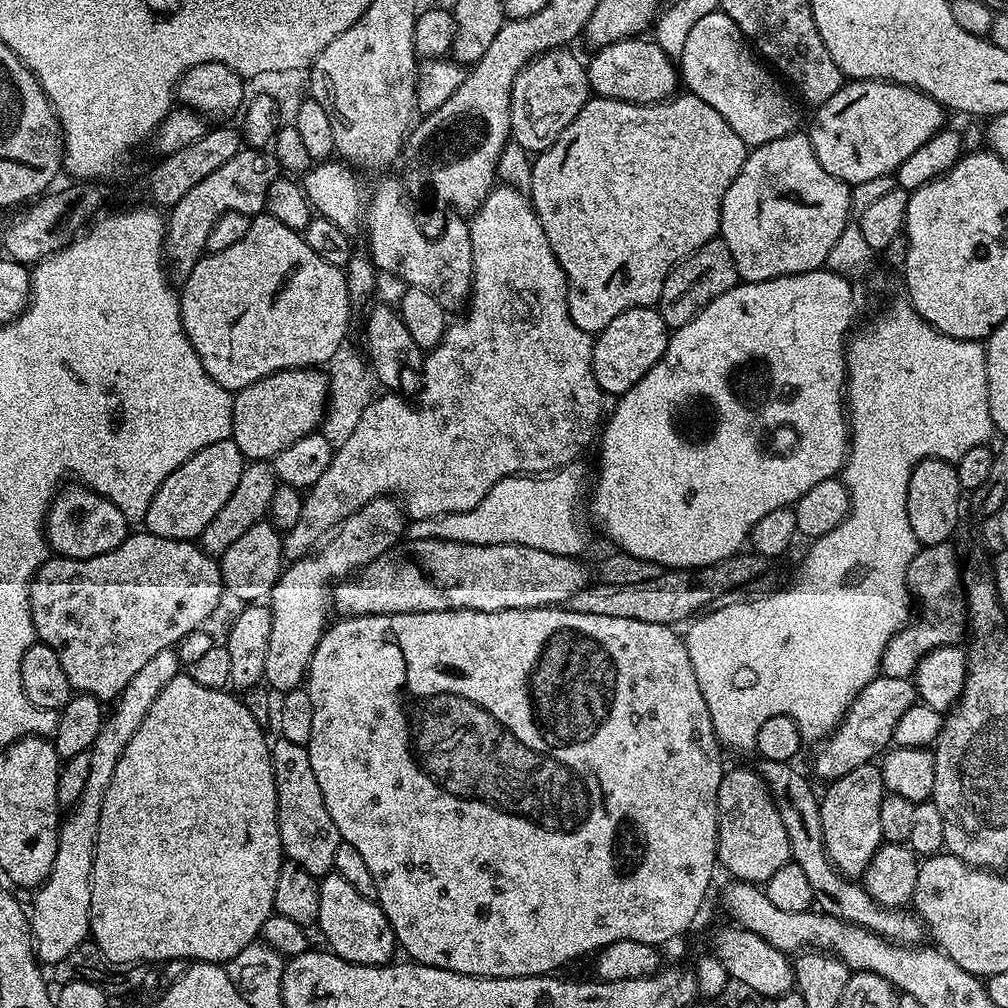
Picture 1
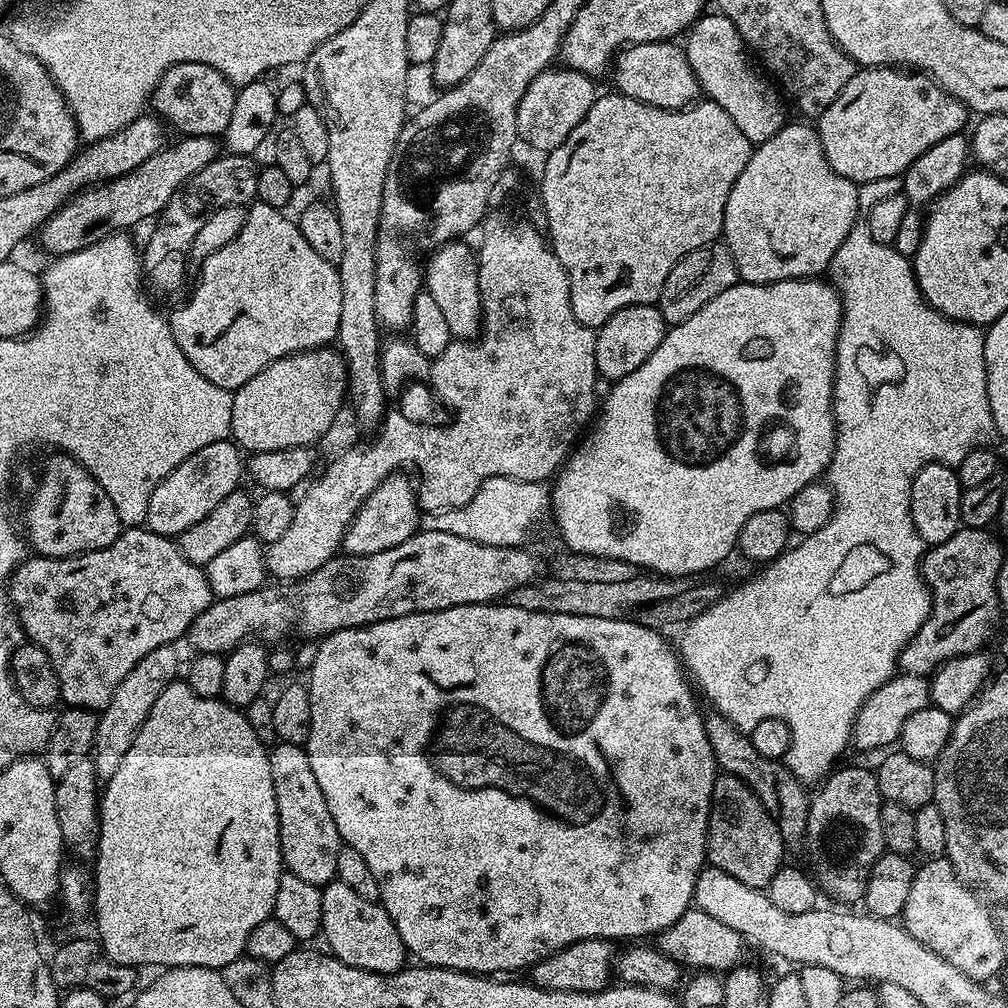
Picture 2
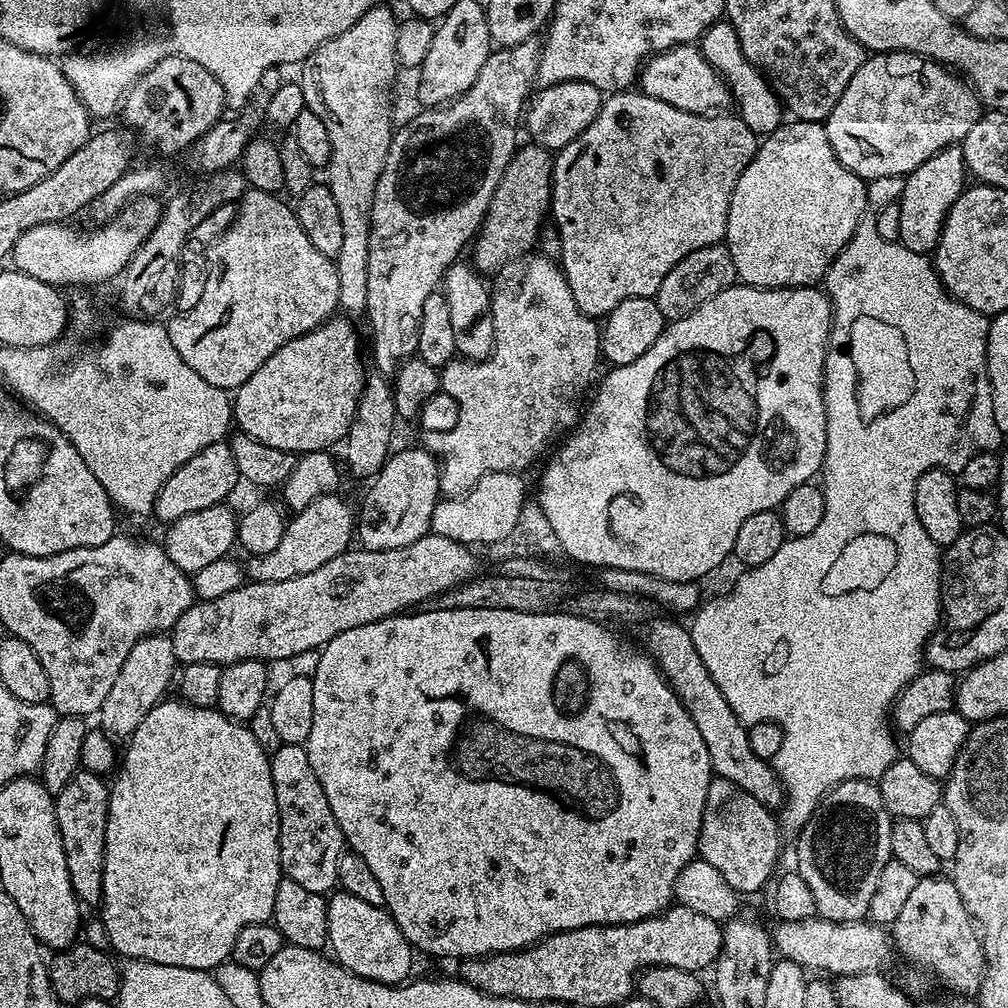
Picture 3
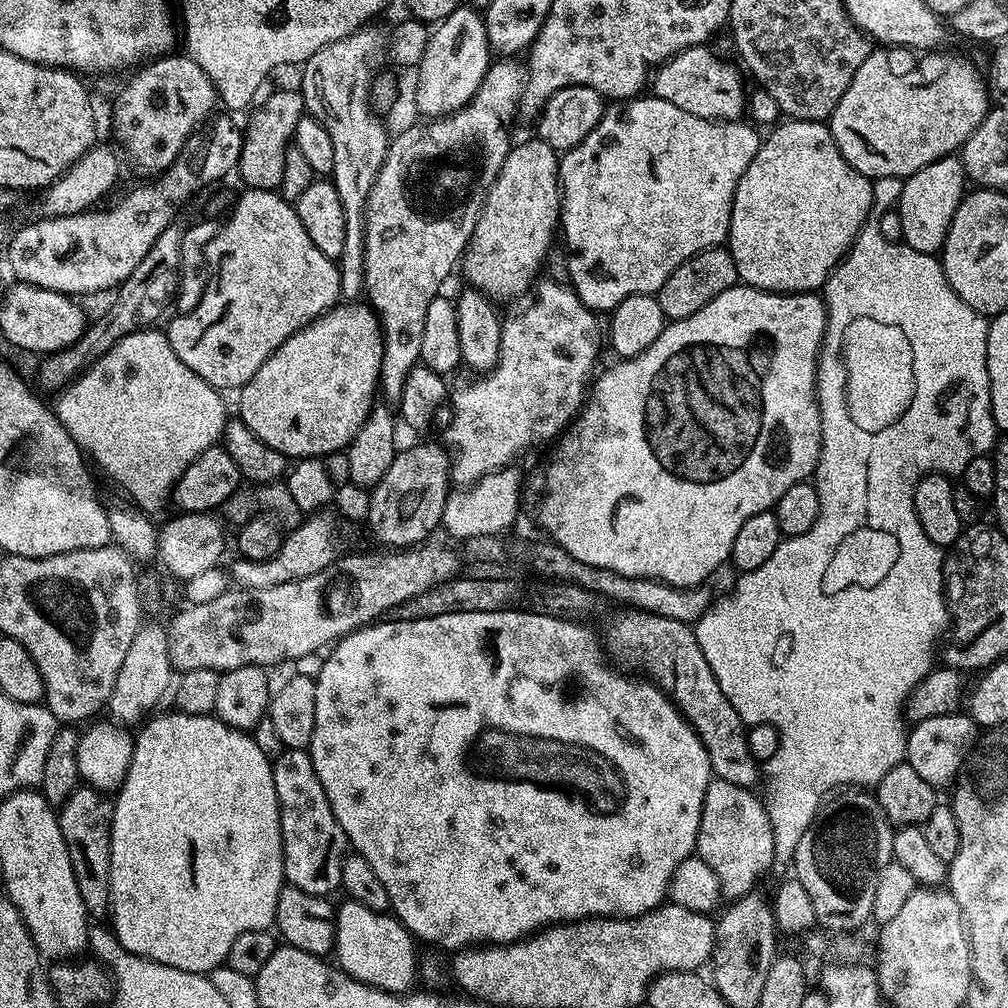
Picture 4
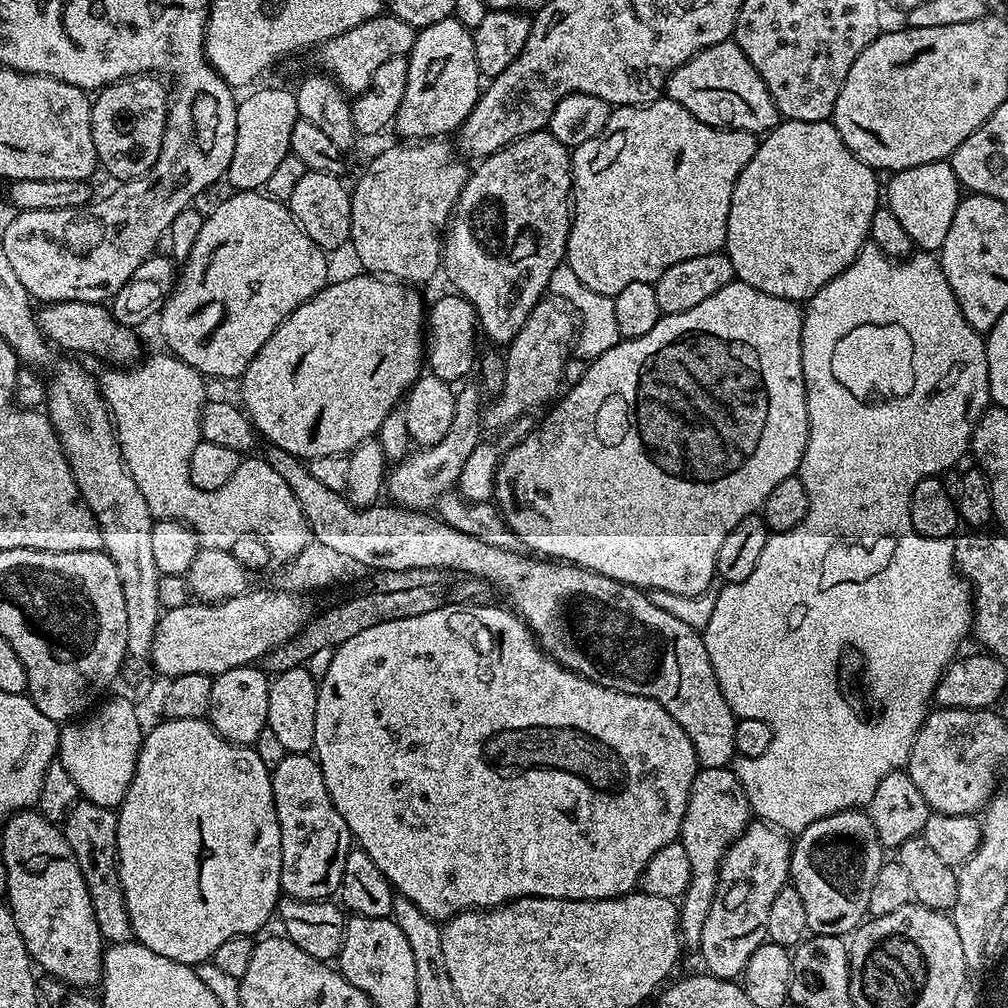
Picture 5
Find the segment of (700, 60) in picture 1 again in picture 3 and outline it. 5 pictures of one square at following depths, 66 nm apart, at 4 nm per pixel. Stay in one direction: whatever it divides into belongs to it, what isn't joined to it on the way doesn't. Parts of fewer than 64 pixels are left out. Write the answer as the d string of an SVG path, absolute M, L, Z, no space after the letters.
M721 18L715 24L711 24L700 37L698 47L706 58L706 62L710 62L710 66L714 66L714 70L719 72L723 80L728 83L735 107L740 107L738 115L746 122L746 126L750 126L752 132L767 134L780 127L782 123L781 102L776 97L776 93L772 91L771 84L765 80L764 75L748 61L746 54L742 54L738 34L727 19Z

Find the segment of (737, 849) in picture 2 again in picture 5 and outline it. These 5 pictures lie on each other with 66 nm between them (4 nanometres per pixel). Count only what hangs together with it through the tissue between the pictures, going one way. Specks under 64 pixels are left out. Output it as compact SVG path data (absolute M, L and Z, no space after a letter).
M731 767L700 768L697 771L678 837L678 842L686 850L686 858L690 858L690 870L692 871L690 882L678 904L680 938L687 947L689 944L692 950L699 949L700 946L704 913L712 905L712 898L716 894L720 863L724 861L728 847L748 829L753 816L752 807L748 805L746 798L746 790L738 782Z

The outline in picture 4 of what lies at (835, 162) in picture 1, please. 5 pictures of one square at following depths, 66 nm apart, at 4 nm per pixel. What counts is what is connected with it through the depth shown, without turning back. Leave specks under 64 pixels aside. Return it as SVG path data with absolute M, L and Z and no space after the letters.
M876 46L869 51L866 62L858 66L858 74L850 78L846 94L838 102L830 117L832 137L842 150L842 158L869 178L903 176L907 178L930 162L959 153L965 142L978 130L990 111L990 84L964 56L952 52L928 52L921 60L912 57L908 46Z

